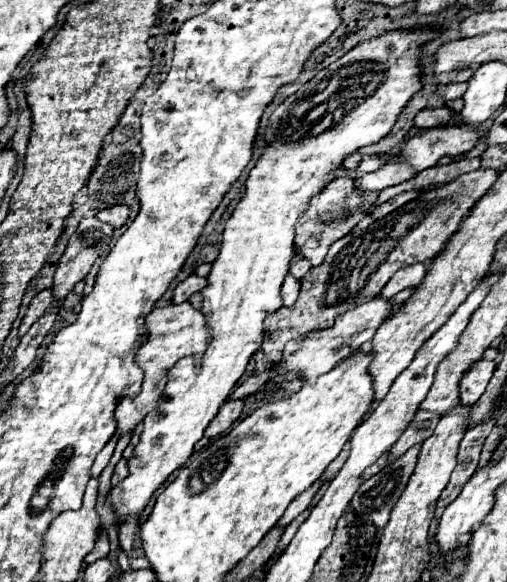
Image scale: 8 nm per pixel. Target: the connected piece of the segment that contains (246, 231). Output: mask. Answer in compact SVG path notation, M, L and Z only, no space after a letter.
M395 30L371 40L363 40L345 56L341 56L327 68L319 70L309 82L301 84L299 90L289 98L285 98L271 114L263 134L265 152L257 160L255 168L249 172L249 178L245 182L247 192L225 224L221 252L211 266L211 274L207 278L209 284L201 290L203 294L201 312L205 316L207 322L205 328L209 328L211 340L201 354L183 358L169 370L169 380L165 384L161 400L157 402L157 408L153 408L153 412L145 416L143 420L145 430L133 450L133 458L129 458L129 476L123 478L117 486L113 486L105 498L105 506L113 508L115 512L117 528L121 528L121 524L129 516L141 514L143 508L149 504L153 492L177 468L181 468L189 460L193 446L201 440L209 420L215 418L221 404L227 400L233 386L245 372L251 354L263 342L261 332L265 316L283 306L279 288L283 284L283 278L289 270L289 260L293 256L295 220L307 208L311 196L321 192L333 180L331 170L339 168L345 156L353 154L361 146L379 142L393 128L403 106L417 90L421 90L419 82L421 70L417 68L417 56L421 44L427 42L431 36L433 36L431 30L413 30L413 32Z

